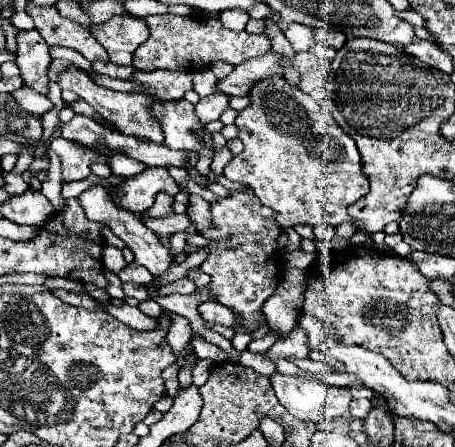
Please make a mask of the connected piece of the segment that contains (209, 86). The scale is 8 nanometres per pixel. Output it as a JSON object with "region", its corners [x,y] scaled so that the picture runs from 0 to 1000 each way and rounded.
{"region":[[[440,154],[426,163],[426,204],[440,213],[440,217],[457,217],[466,208],[475,208],[475,168],[466,163],[466,154]]]}

